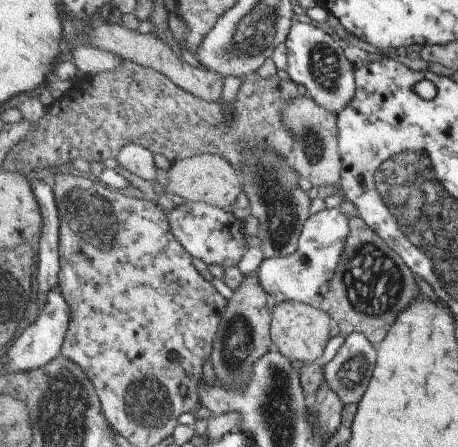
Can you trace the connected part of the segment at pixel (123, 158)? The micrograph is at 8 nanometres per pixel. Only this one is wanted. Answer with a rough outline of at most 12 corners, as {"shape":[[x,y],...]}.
{"shape":[[128,144],[119,165],[151,183],[158,179],[154,152]]}

